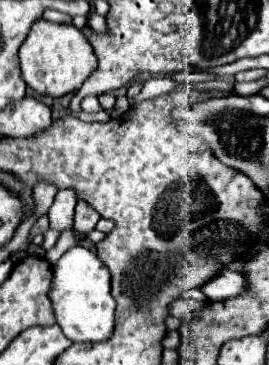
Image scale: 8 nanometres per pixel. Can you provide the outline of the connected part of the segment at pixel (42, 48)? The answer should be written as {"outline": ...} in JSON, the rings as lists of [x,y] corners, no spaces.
{"outline":[[[44,18],[36,20],[24,44],[20,46],[22,80],[42,96],[60,98],[78,92],[78,88],[84,84],[86,76],[90,76],[96,64],[98,60],[94,56],[94,50],[74,24],[54,24]]]}

